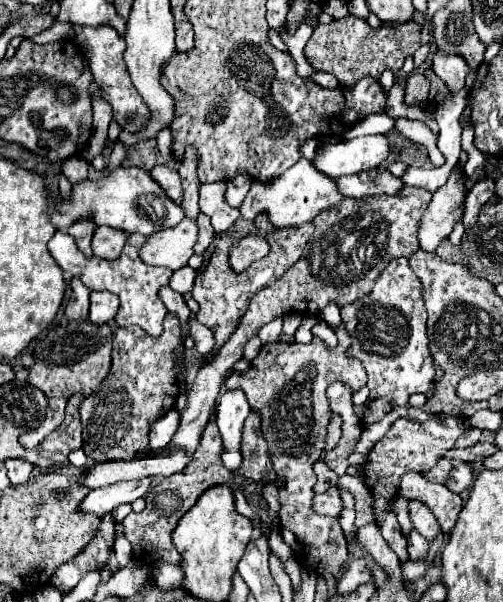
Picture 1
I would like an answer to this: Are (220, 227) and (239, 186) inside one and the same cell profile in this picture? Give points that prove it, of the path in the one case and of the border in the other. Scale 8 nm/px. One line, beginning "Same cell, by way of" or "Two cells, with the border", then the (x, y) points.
Two cells, with the border (227, 182), (227, 191), (225, 191), (226, 202), (231, 207), (239, 208)

